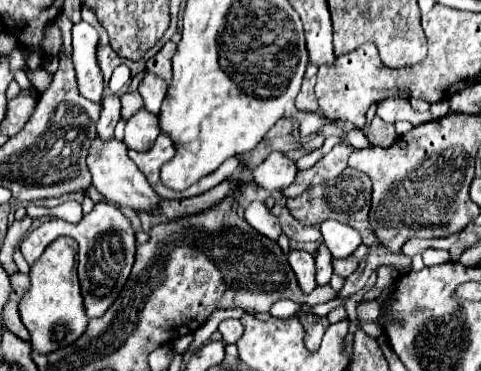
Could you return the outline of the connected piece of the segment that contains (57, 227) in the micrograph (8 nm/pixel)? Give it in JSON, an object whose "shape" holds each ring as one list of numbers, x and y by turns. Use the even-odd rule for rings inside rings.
{"shape":[[99,201,91,213,83,215,79,223,67,223,67,221,47,221,39,225,35,231,31,231,19,245,25,261,31,265,35,263,45,247,55,241,59,235,69,235,77,239,79,243,79,281,81,281,81,291,87,307,89,317,101,317,111,303,117,299,119,291,129,279,131,267,135,263,135,251,137,251,137,239,131,221,111,203]]}

